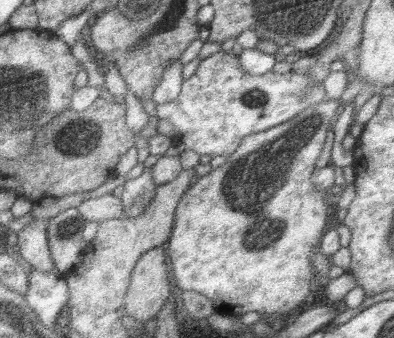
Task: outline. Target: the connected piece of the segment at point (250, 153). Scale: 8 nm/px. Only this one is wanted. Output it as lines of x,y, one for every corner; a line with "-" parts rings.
324,99
320,105
304,109
282,125
246,135
226,163
194,181
176,207
172,233
166,241
172,275
182,293
194,291
204,295
214,303
216,313
232,317
240,317
248,311
286,315
300,303
310,301
310,285
318,275
308,257
318,249
322,235
332,225
334,213
326,201
326,193
318,191
310,177
324,149
326,131
332,127
340,109
342,101

